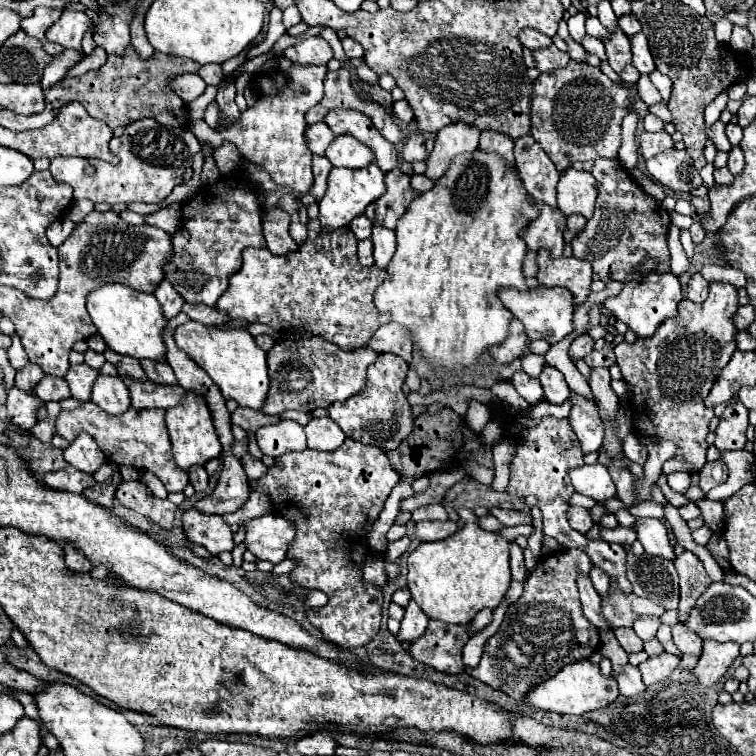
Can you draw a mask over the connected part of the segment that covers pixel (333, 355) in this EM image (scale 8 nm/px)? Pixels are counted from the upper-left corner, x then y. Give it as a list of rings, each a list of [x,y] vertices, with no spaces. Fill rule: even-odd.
[[[322,337],[312,339],[280,339],[268,351],[268,375],[270,389],[262,411],[266,415],[278,415],[286,409],[310,413],[316,407],[328,407],[334,401],[346,401],[354,393],[360,393],[366,385],[366,369],[374,363],[378,353],[374,349],[342,351],[338,345],[324,341]]]

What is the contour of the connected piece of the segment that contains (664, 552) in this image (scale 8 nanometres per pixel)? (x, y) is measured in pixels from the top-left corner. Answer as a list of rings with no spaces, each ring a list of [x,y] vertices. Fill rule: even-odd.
[[[638,519],[636,531],[638,531],[638,541],[644,545],[648,555],[658,555],[658,557],[664,557],[670,561],[676,559],[674,547],[670,545],[670,539],[668,539],[668,529],[662,521]]]

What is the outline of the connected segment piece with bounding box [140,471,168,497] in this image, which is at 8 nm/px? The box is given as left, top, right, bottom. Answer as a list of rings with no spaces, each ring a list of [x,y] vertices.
[[[142,471],[142,473],[140,473],[140,481],[142,481],[144,485],[148,485],[150,491],[152,491],[156,497],[166,497],[166,495],[168,495],[166,487],[162,485],[162,481],[160,481],[154,473],[150,473],[150,471]]]

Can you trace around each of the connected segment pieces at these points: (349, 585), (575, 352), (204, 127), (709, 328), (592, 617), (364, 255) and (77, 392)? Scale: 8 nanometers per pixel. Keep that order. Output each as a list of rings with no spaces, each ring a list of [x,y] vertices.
[[[346,439],[336,451],[304,449],[302,453],[286,453],[276,457],[276,465],[272,465],[264,477],[258,481],[248,481],[252,491],[270,495],[278,515],[294,523],[296,537],[286,553],[286,559],[296,561],[296,567],[290,571],[290,579],[300,587],[308,589],[310,585],[312,589],[320,589],[328,595],[328,603],[318,609],[308,609],[306,617],[324,635],[326,641],[338,647],[362,647],[380,631],[380,611],[384,601],[382,587],[364,581],[362,567],[368,555],[368,531],[384,509],[384,501],[388,499],[398,479],[398,473],[392,469],[390,459],[382,449]]]
[[[584,333],[584,335],[580,335],[580,337],[570,345],[570,357],[572,357],[572,359],[586,357],[592,349],[594,349],[594,339],[592,339],[588,333]]]
[[[292,65],[284,69],[286,85],[274,97],[258,97],[252,107],[248,107],[240,119],[226,131],[210,128],[203,119],[192,124],[192,132],[199,142],[209,144],[205,150],[205,157],[212,155],[214,149],[221,145],[221,141],[230,141],[238,147],[240,155],[248,161],[254,161],[262,169],[270,173],[270,177],[278,185],[292,187],[294,197],[298,199],[300,193],[306,193],[312,185],[312,153],[306,147],[306,111],[320,103],[322,99],[322,81],[326,75],[326,65]]]
[[[712,283],[710,295],[704,303],[690,303],[680,301],[678,303],[678,315],[672,319],[666,319],[652,337],[648,339],[636,339],[634,343],[618,343],[614,347],[616,351],[616,363],[622,371],[624,381],[632,387],[630,397],[630,411],[634,421],[634,433],[646,435],[646,437],[660,437],[666,441],[676,443],[678,451],[672,459],[668,459],[662,467],[662,471],[668,475],[672,471],[686,471],[686,473],[700,473],[706,463],[706,435],[708,435],[708,423],[714,417],[712,409],[706,409],[704,399],[708,397],[716,377],[720,375],[722,367],[730,361],[732,353],[736,351],[734,335],[738,333],[734,327],[734,313],[738,309],[738,291],[732,285],[726,283]]]
[[[588,575],[578,577],[578,589],[580,589],[580,601],[582,601],[582,613],[588,617],[588,621],[600,629],[610,629],[606,619],[600,613],[600,597],[590,581]]]
[[[364,239],[364,241],[358,241],[358,261],[362,265],[374,265],[374,259],[372,259],[372,241],[370,239]]]
[[[86,363],[82,365],[72,365],[66,373],[66,381],[70,385],[72,397],[80,399],[80,401],[90,401],[90,393],[92,393],[92,385],[96,381],[100,373],[94,371],[92,367],[88,367]]]

